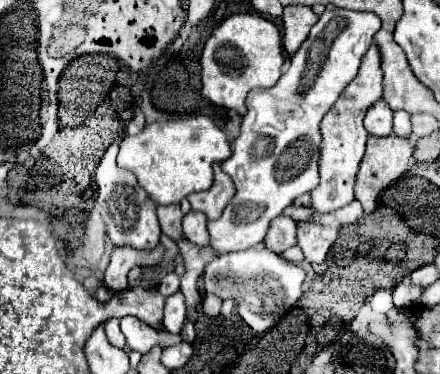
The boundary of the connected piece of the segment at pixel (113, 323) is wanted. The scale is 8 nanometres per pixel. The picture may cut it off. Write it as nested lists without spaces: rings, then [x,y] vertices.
[[[117,318],[105,322],[105,334],[107,334],[107,338],[109,338],[109,342],[111,342],[113,346],[125,348],[125,336],[123,336],[121,330],[119,330],[119,320],[117,320]]]

